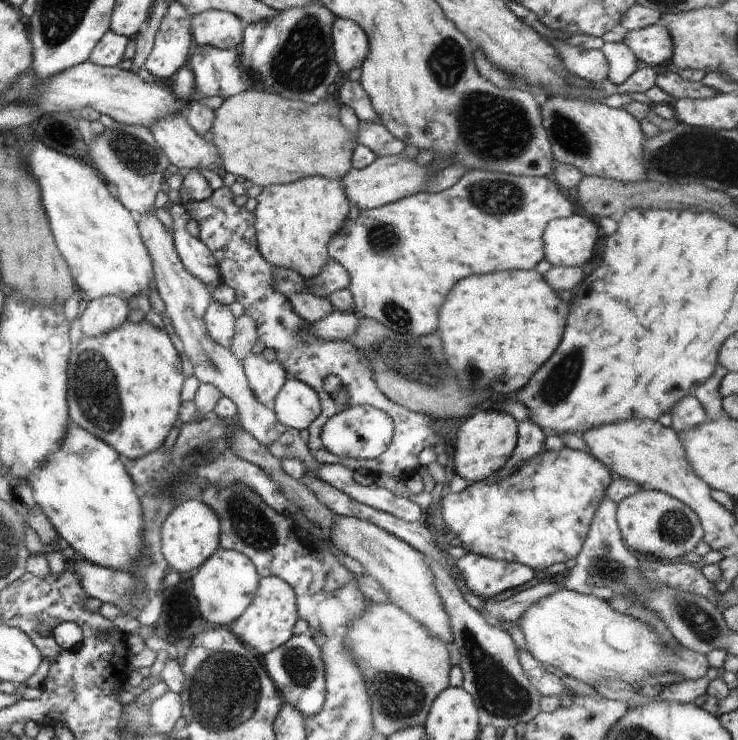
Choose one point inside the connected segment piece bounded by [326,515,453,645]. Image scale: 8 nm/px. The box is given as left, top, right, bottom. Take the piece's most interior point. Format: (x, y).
(404, 576)

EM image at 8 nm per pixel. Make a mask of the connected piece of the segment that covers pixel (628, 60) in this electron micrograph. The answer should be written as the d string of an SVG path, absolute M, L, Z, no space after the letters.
M624 42L604 44L601 52L609 65L609 79L614 84L623 84L641 65Z

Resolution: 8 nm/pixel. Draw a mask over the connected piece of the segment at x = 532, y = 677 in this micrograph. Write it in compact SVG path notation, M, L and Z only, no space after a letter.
M517 650L520 667L523 669L526 679L540 694L548 697L556 697L566 693L574 696L570 690L552 672L548 672L540 662L537 662L528 651Z

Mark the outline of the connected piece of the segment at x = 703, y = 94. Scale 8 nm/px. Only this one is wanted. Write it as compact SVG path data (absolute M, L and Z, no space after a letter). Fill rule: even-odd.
M672 67L658 69L655 86L661 88L674 99L706 99L713 98L720 91L704 86L702 82L688 81L678 76Z

